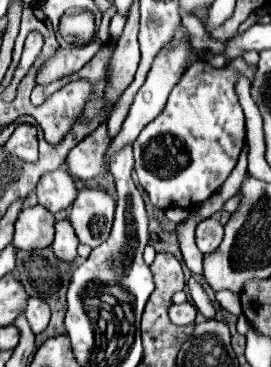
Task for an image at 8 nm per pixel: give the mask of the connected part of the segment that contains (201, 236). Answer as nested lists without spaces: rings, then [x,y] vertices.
[[[216,218],[202,220],[196,228],[196,244],[198,244],[200,252],[202,254],[214,252],[222,242],[222,234],[224,234],[224,228]]]

